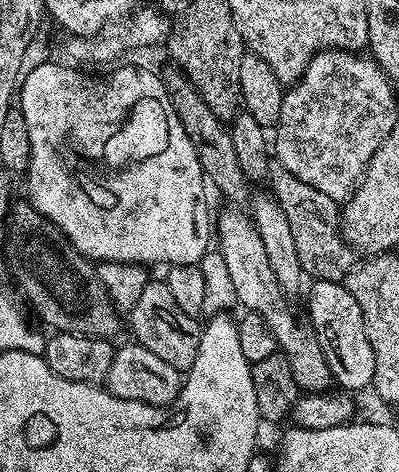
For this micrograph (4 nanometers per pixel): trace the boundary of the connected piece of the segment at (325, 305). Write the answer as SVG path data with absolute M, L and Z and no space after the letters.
M314 280L312 284L309 289L307 321L317 336L334 382L345 391L368 390L375 375L375 351L371 351L371 343L363 327L363 311L359 311L355 295L351 295L351 291L347 291L347 287L340 281Z

